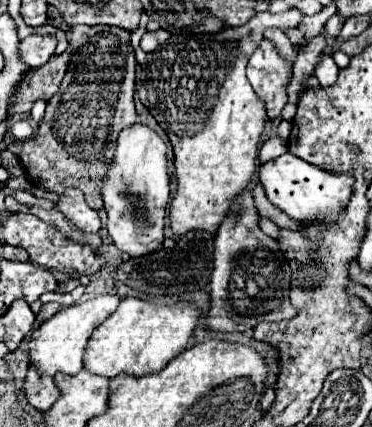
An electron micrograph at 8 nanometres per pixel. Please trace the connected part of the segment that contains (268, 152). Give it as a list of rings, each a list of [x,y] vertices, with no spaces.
[[[271,135],[259,149],[259,163],[267,163],[271,159],[277,159],[279,155],[283,155],[287,151],[287,145],[277,137],[277,135]]]

